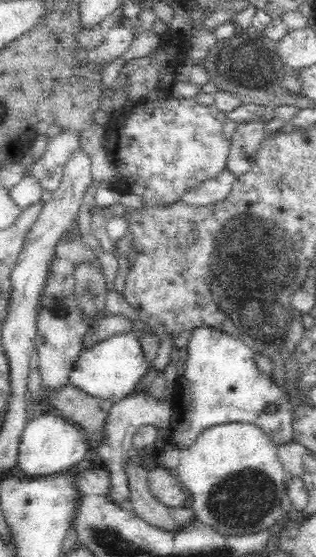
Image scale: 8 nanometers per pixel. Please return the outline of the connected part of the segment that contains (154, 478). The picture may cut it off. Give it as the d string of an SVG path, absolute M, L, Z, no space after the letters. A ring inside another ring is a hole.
M164 465L146 469L146 482L148 491L163 505L176 507L178 510L184 507L185 494L182 487L174 472Z

